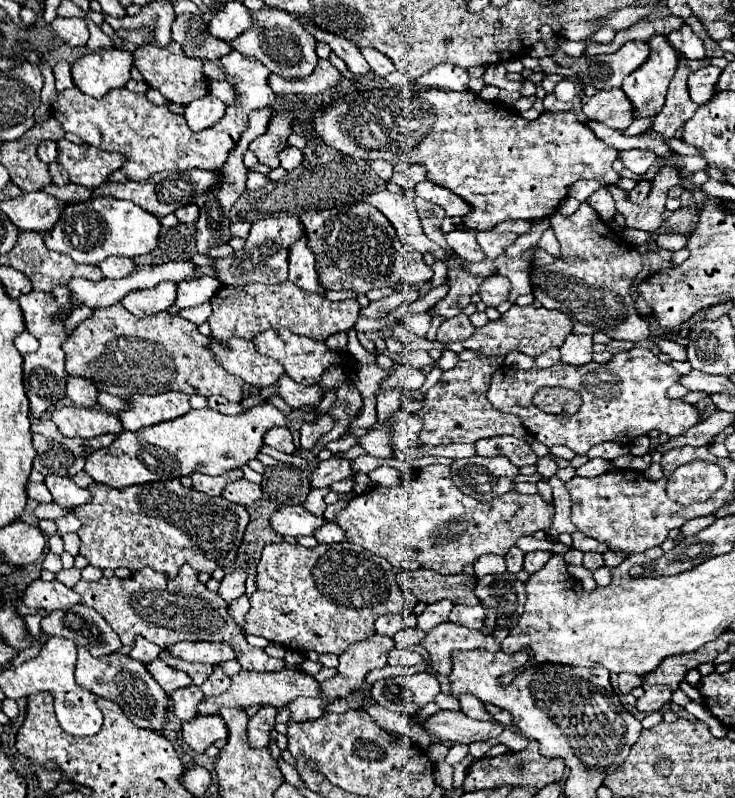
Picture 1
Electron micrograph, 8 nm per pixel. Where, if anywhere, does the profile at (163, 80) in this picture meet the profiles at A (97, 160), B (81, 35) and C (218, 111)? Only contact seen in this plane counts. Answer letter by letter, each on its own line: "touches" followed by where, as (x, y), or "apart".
A: apart
B: apart
C: touches (196, 99)

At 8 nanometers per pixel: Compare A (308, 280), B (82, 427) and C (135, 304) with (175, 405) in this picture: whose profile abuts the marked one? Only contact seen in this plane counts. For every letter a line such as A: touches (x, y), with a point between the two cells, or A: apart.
A: apart
B: touches (120, 422)
C: apart

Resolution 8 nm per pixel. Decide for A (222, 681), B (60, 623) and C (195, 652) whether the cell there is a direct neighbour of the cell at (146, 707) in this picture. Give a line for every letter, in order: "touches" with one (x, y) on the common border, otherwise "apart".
A: apart
B: touches (93, 654)
C: apart

